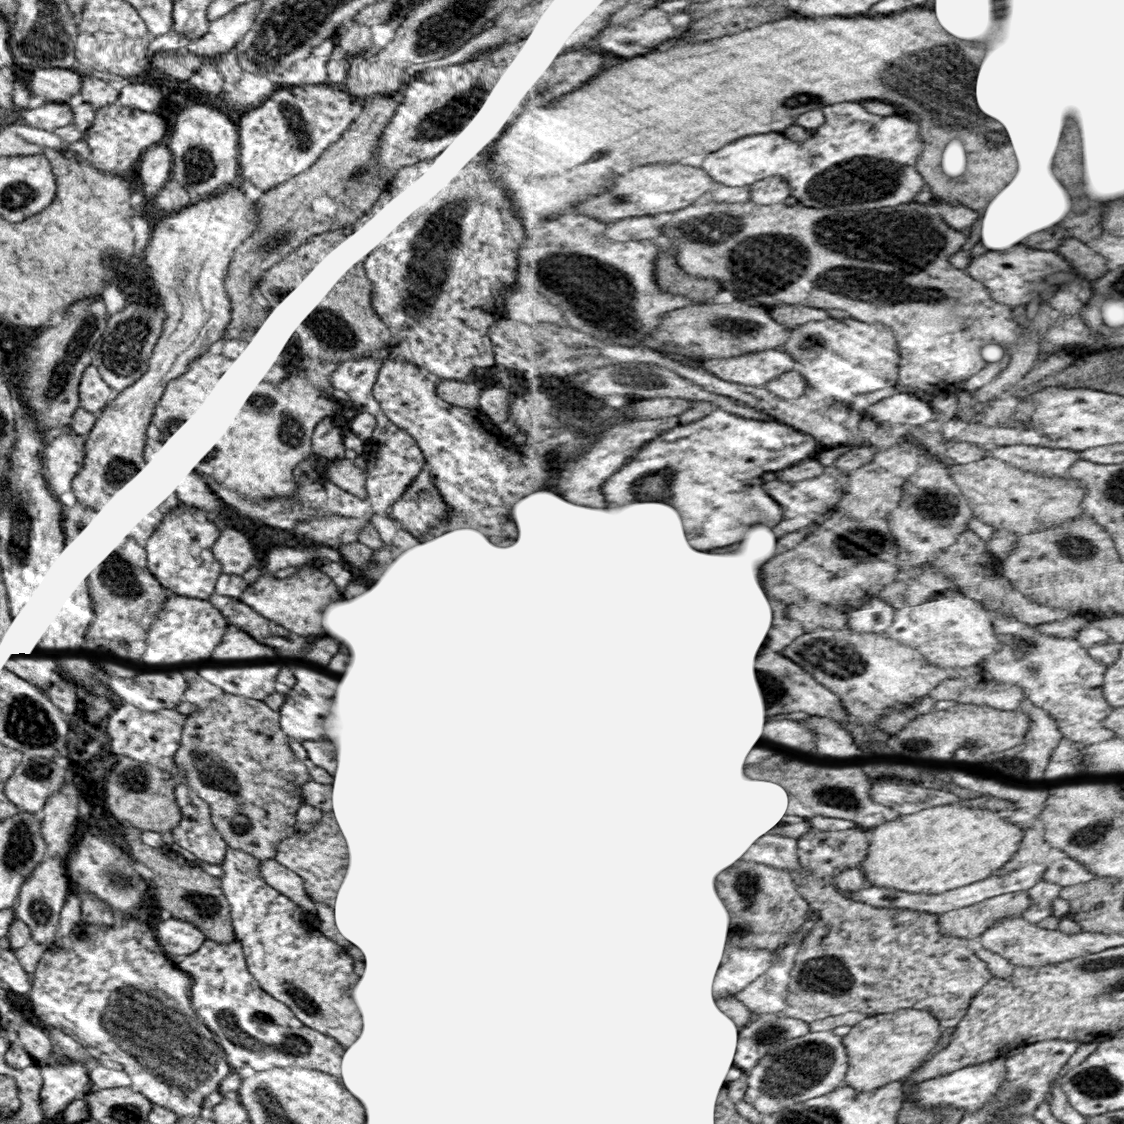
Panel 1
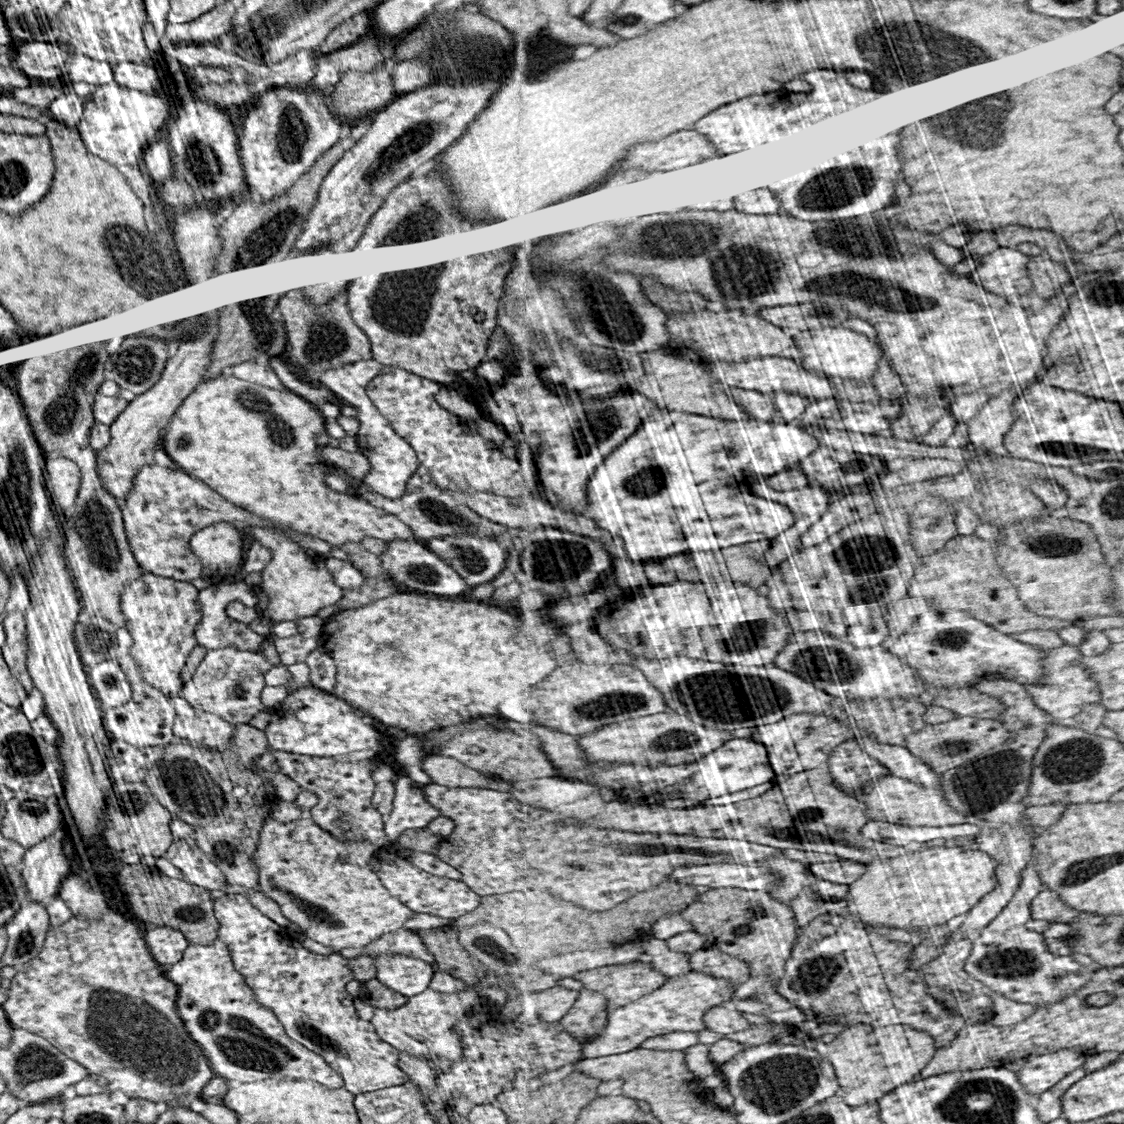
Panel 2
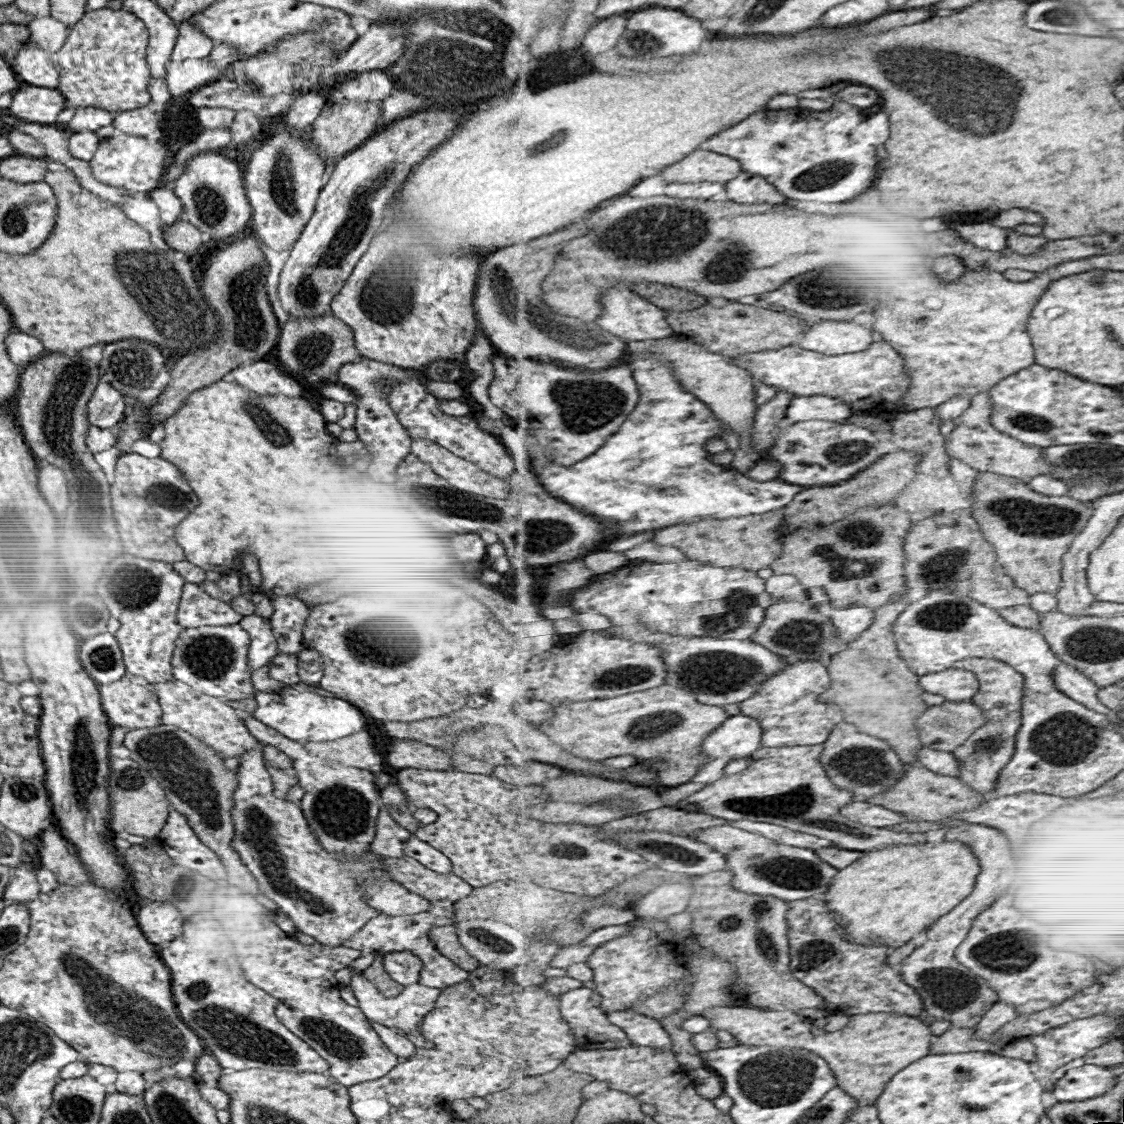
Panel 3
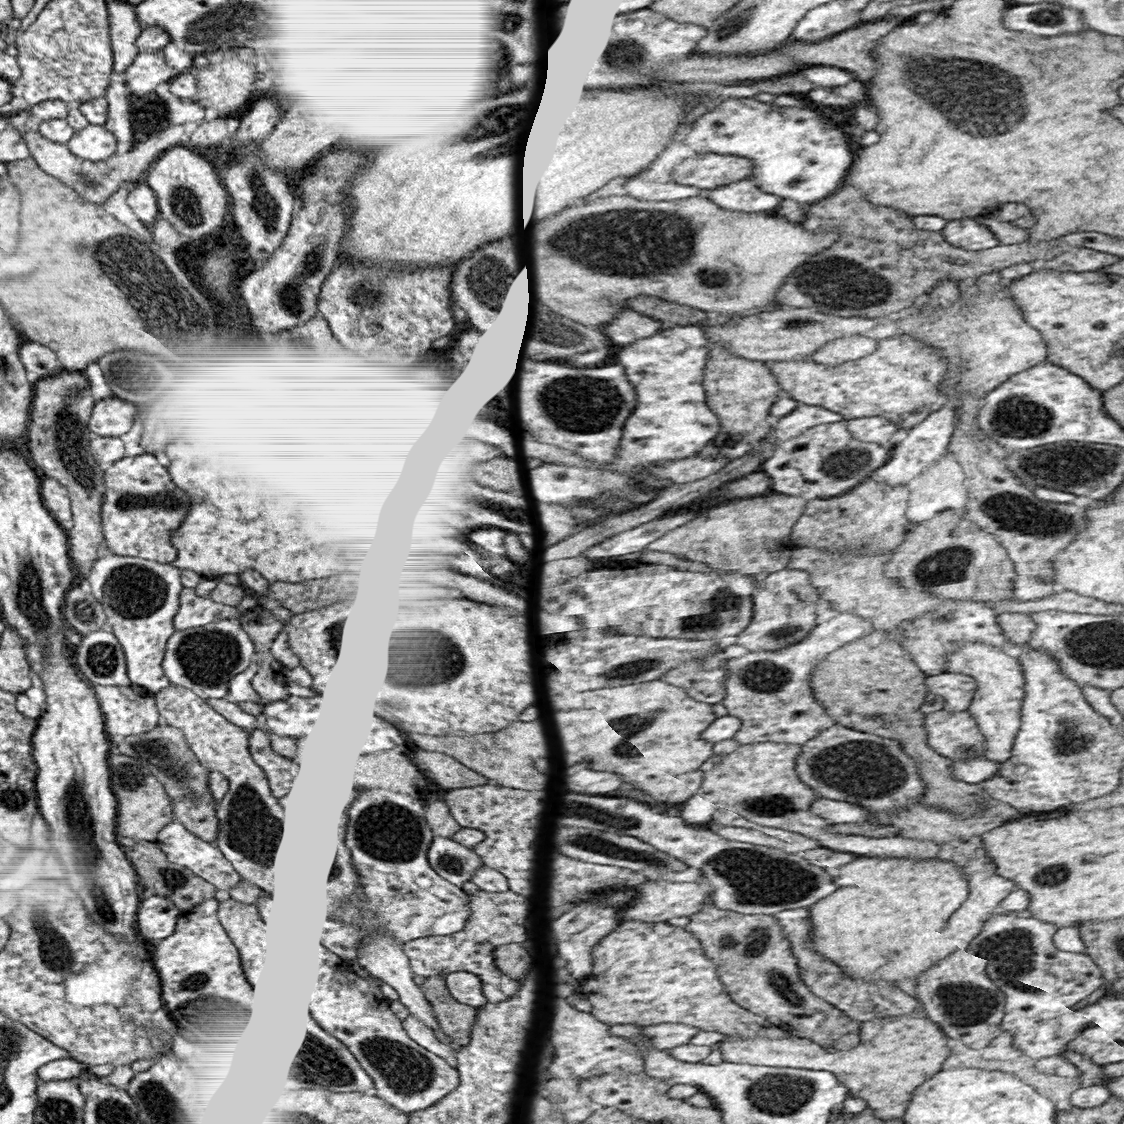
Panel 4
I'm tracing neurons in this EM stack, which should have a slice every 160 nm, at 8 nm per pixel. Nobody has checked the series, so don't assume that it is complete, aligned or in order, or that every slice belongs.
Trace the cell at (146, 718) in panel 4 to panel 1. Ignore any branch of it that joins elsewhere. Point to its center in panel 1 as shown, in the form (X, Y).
(160, 686)

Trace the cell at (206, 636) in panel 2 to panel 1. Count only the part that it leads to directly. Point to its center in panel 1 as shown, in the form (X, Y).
(238, 650)

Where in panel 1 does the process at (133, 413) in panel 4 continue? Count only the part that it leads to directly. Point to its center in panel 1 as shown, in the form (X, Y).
(93, 394)

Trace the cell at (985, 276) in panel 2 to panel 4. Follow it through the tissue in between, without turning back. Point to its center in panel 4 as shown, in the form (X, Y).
(971, 235)

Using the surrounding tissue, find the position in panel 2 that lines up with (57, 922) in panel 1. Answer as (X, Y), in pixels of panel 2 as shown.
(44, 935)

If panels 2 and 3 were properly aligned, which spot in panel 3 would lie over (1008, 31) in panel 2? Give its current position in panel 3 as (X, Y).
(1012, 45)

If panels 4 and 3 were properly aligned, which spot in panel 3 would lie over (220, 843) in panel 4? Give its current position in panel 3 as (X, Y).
(222, 843)

